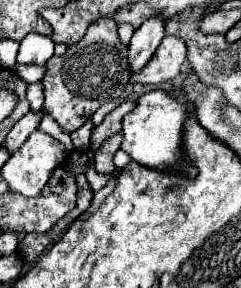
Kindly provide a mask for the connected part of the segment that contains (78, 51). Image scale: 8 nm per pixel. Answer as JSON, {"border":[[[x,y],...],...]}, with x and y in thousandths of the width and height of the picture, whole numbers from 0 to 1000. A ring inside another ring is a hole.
{"border":[[[423,59],[390,73],[365,94],[349,135],[324,149],[290,156],[257,198],[216,198],[191,219],[199,247],[174,274],[191,323],[183,372],[282,462],[332,448],[456,337],[465,351],[506,337],[548,267],[531,226],[531,163],[498,142],[481,115],[481,73],[465,59]]]}

